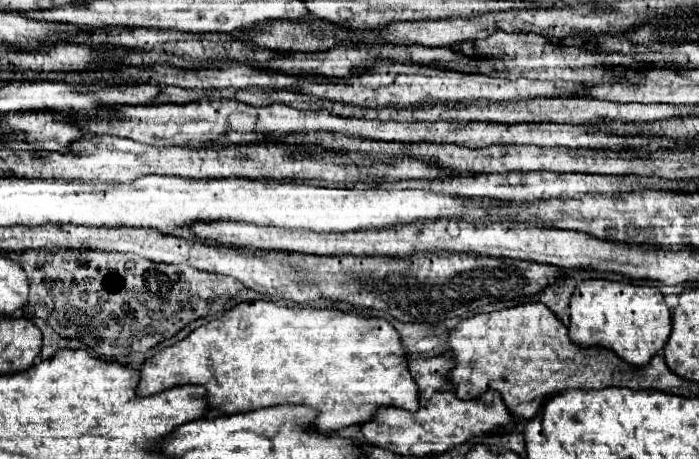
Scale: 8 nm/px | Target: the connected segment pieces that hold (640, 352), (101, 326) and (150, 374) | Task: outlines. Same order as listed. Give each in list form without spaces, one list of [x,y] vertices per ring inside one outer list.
[[[584,280],[570,300],[570,338],[584,346],[602,346],[634,366],[644,366],[666,344],[672,320],[658,288],[614,280]]]
[[[26,250],[18,262],[30,278],[30,316],[50,320],[50,326],[62,338],[76,338],[84,342],[98,356],[126,356],[132,352],[146,352],[166,338],[172,338],[188,322],[204,316],[214,316],[224,304],[242,290],[234,278],[198,272],[190,266],[156,264],[146,258],[128,254],[108,254],[92,250]]]
[[[274,302],[238,304],[224,316],[198,326],[178,344],[162,348],[152,358],[146,358],[140,368],[136,394],[150,396],[162,392],[164,386],[184,384],[206,386],[208,408],[226,414],[280,404],[304,404],[316,410],[316,422],[312,426],[322,434],[362,424],[370,420],[380,406],[398,406],[410,412],[418,410],[418,386],[408,372],[400,336],[384,318],[362,318],[338,310],[278,306]]]

